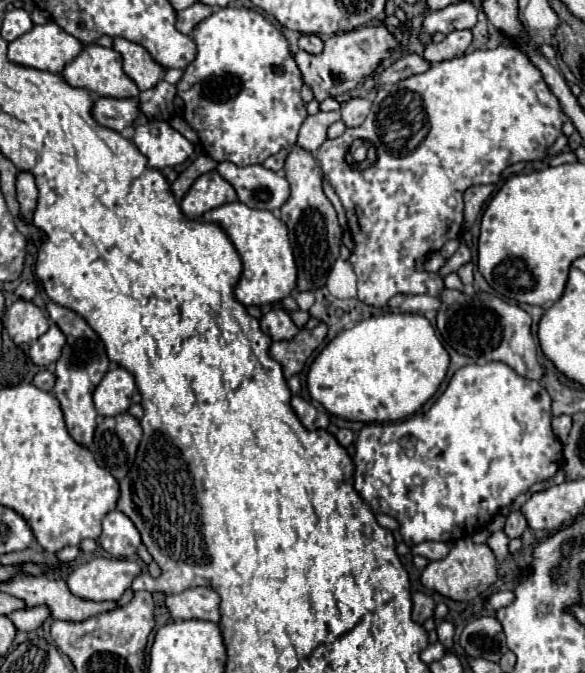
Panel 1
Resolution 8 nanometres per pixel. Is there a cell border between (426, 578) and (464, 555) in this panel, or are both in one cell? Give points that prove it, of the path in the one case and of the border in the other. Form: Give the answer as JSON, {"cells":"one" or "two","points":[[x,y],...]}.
{"cells":"one","points":[[435,577],[450,558]]}

